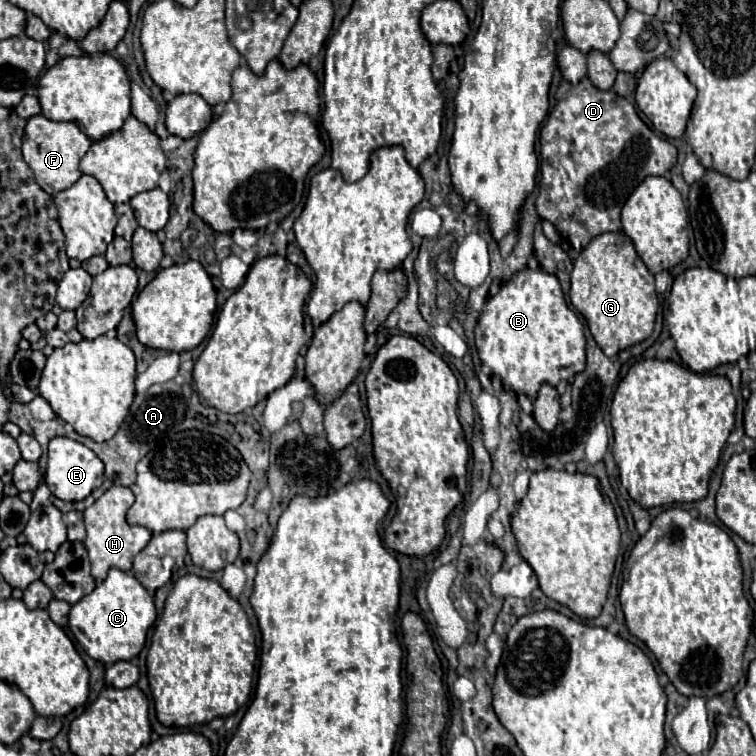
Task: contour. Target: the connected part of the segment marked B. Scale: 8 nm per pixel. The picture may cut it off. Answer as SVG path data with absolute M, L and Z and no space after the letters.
M523 269L515 273L507 283L501 285L499 293L485 303L485 311L475 327L475 347L483 365L487 365L495 377L501 379L503 387L513 393L523 393L535 401L541 385L557 387L559 381L571 383L577 373L585 369L585 335L577 315L567 307L561 285L555 275L541 269Z

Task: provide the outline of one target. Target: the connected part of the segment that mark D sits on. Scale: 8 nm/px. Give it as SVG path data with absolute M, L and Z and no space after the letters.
M583 77L577 85L563 81L555 99L557 103L539 133L541 179L535 207L539 217L551 221L559 235L577 253L581 253L593 237L609 231L621 231L621 207L627 197L645 177L665 175L677 163L677 149L667 139L653 133L639 119L635 107L627 99L619 97L615 91L595 89L587 77Z

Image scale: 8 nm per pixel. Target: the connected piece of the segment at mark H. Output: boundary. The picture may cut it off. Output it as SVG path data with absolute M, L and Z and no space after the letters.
M111 487L107 489L91 507L83 511L85 517L85 529L87 537L83 545L87 547L89 561L91 561L91 575L95 577L97 583L101 583L107 577L107 571L117 567L121 571L131 571L133 557L149 543L151 531L139 525L129 525L125 521L127 509L133 505L135 497L129 487Z

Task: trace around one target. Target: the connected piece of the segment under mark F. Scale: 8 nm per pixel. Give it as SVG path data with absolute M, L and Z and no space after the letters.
M35 115L25 125L25 137L23 137L23 157L25 163L31 167L37 185L55 197L55 193L71 187L79 177L79 161L91 147L91 141L87 135L77 127L77 123L57 123L49 121L43 115Z

